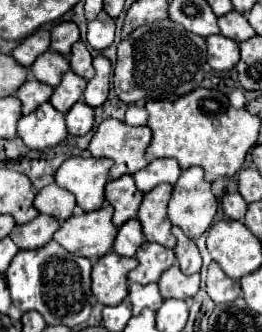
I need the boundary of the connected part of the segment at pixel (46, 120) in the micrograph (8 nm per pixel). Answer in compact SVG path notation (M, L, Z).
M49 103L39 105L29 115L23 115L17 123L17 135L31 149L45 149L61 143L67 137L65 117Z

